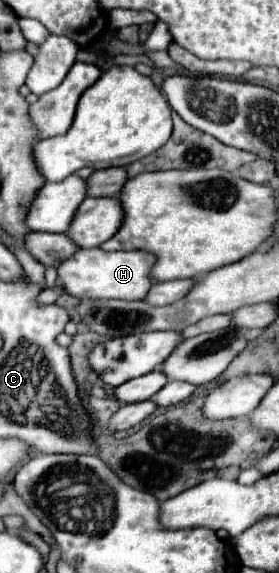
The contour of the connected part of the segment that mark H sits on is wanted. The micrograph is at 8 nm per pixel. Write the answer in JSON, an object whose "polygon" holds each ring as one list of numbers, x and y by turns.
{"polygon":[[79,249,75,255,65,259,57,267,57,281,65,289,67,295,73,295,77,299,143,299,153,285,149,279,149,269,153,265,153,255,145,251,113,251,107,253,103,249]]}

